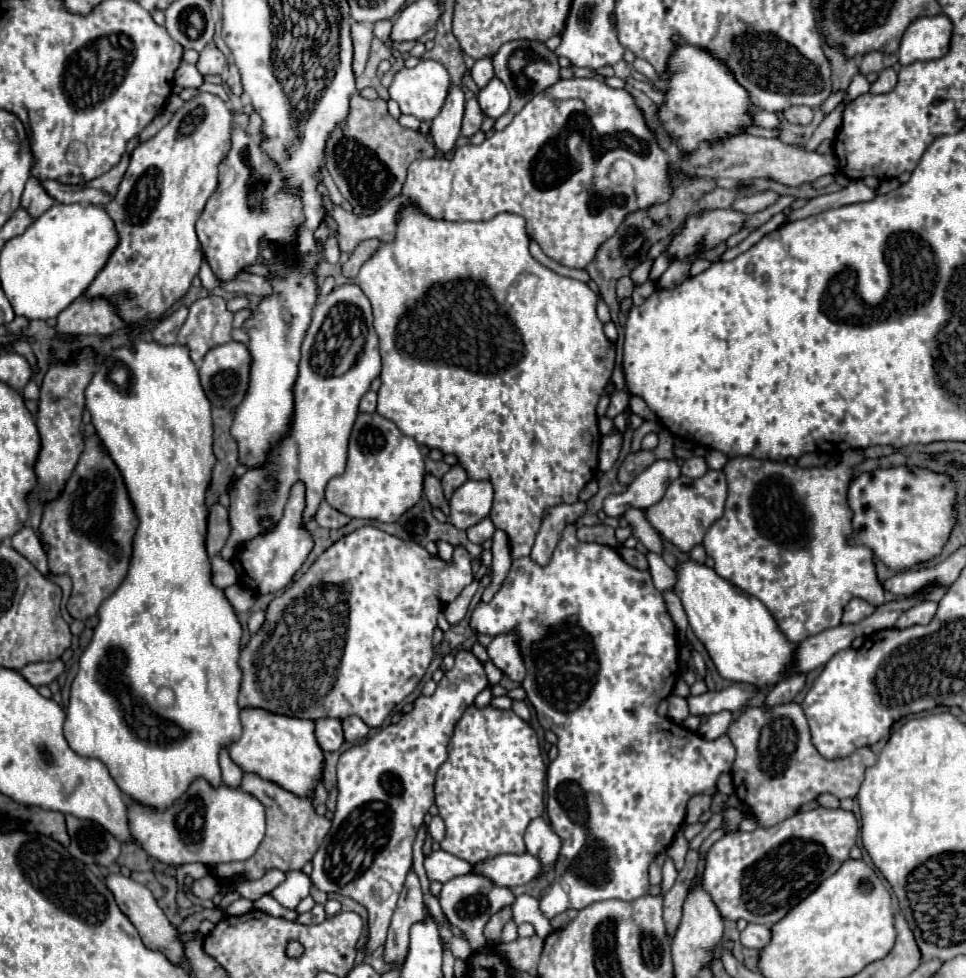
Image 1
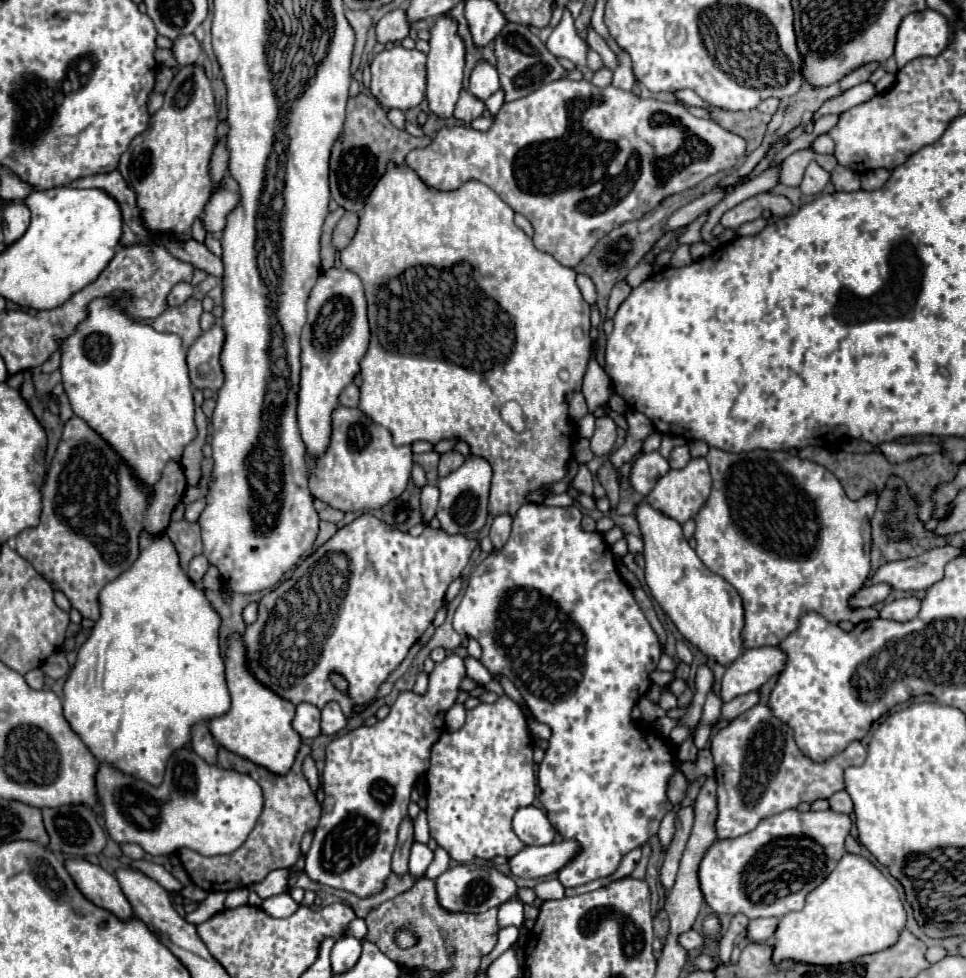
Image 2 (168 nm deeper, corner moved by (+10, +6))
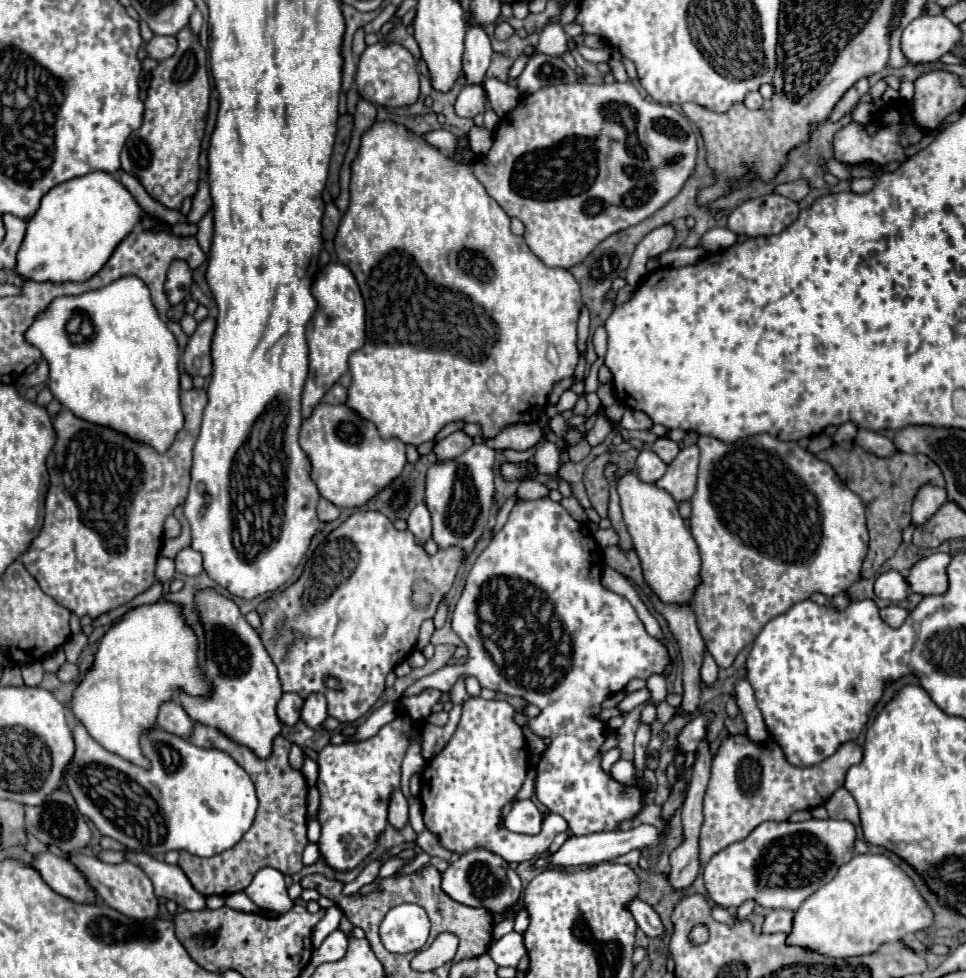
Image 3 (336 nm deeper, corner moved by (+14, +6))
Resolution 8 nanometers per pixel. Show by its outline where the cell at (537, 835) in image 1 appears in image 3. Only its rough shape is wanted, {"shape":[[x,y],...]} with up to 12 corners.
{"shape":[[530,799],[516,801],[504,817],[514,833],[538,835],[542,813]]}

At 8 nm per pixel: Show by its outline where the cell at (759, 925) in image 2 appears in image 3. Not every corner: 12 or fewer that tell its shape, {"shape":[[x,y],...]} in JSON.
{"shape":[[774,909],[762,923],[762,933],[788,933],[792,913]]}

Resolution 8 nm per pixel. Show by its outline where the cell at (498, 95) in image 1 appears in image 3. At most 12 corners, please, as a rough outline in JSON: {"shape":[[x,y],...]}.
{"shape":[[484,27],[464,39],[464,83],[482,85],[492,47]]}

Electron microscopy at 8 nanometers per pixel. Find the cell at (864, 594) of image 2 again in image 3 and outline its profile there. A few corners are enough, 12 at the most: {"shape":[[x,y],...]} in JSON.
{"shape":[[898,571],[882,573],[874,581],[880,599],[902,601],[908,583]]}

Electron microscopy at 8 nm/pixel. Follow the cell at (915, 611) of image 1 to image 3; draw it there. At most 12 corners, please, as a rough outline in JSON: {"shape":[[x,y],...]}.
{"shape":[[898,605],[880,609],[880,617],[890,627],[900,627],[908,611]]}

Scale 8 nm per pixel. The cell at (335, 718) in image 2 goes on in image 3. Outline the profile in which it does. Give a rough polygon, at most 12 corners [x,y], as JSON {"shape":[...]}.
{"shape":[[314,693],[304,701],[302,721],[322,731],[328,719],[326,697]]}

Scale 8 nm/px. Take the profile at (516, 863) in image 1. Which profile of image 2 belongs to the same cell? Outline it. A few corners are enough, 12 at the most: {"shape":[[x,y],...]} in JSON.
{"shape":[[566,839],[524,847],[508,863],[514,875],[540,879],[558,873],[578,853]]}

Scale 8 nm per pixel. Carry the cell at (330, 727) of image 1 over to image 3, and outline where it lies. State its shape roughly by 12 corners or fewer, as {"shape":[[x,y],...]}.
{"shape":[[284,693],[278,719],[294,727],[300,721],[304,699]]}

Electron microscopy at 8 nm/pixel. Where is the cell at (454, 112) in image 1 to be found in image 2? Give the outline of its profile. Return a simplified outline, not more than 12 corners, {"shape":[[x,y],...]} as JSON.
{"shape":[[458,23],[430,27],[428,105],[450,117],[464,79]]}

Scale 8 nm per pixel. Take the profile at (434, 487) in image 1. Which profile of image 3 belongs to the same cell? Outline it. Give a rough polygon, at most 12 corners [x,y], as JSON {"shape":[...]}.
{"shape":[[418,503],[408,517],[408,529],[422,545],[432,535],[426,503]]}

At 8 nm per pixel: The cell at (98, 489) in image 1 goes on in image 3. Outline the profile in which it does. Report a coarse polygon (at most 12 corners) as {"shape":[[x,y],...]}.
{"shape":[[208,403],[160,455],[62,409],[20,557],[78,617],[156,581]]}

